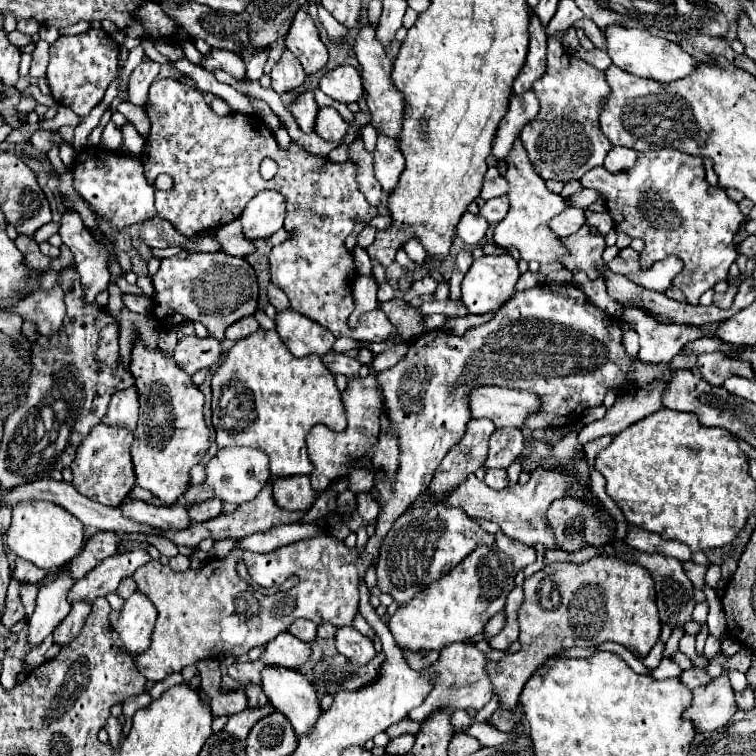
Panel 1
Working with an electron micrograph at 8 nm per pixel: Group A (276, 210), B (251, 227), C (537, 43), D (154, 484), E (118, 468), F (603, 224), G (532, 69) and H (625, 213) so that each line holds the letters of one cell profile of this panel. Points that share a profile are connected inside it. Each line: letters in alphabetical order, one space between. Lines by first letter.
A B
C G
D
E
F
H

